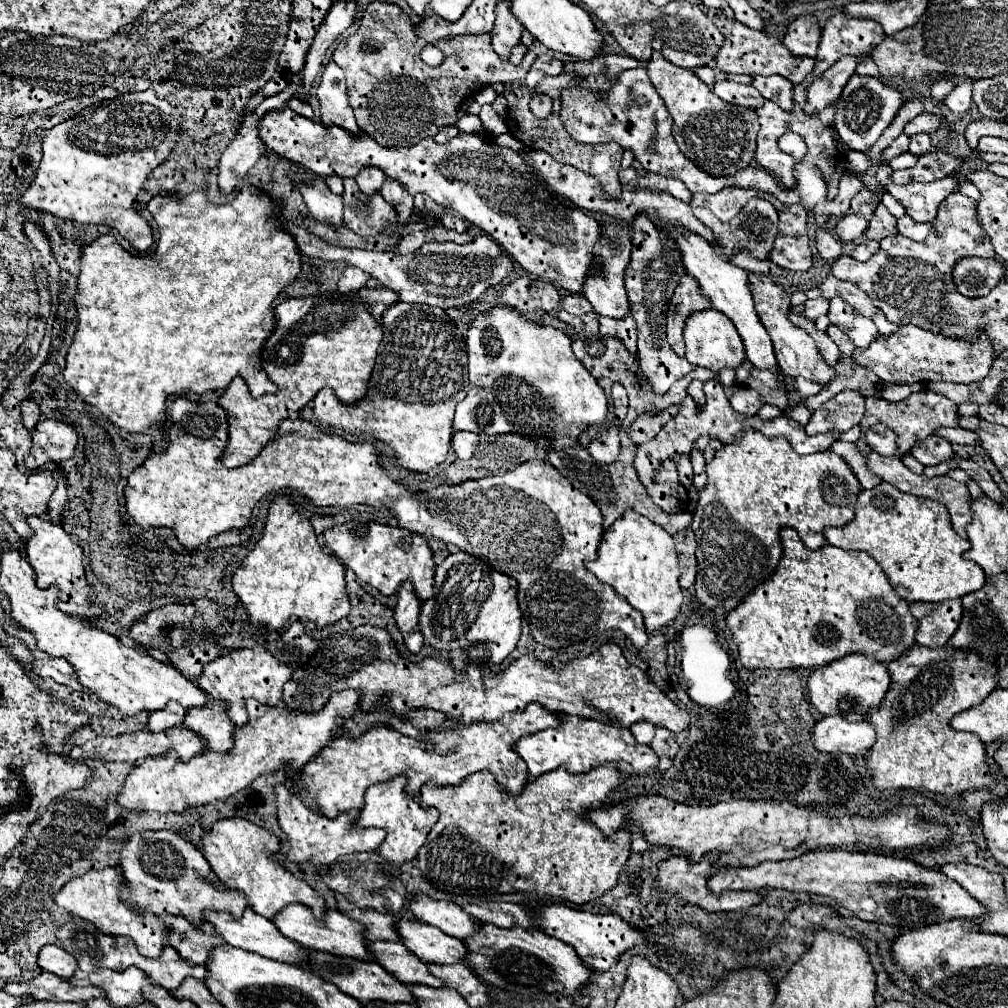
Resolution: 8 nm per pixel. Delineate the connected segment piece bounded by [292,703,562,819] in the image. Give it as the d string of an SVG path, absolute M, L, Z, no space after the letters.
M536 703L528 705L520 713L506 713L504 717L488 723L478 721L456 727L454 721L448 721L446 715L432 709L412 711L410 721L424 731L426 741L410 739L384 725L370 727L360 737L340 737L314 757L300 773L292 773L294 791L312 811L320 811L328 819L334 819L342 811L360 811L364 807L364 793L370 785L388 781L400 773L408 777L406 793L410 797L416 797L424 783L458 785L464 777L484 769L496 777L504 791L518 795L528 783L528 771L520 755L512 751L512 745L528 733L562 723L554 713L548 713L548 709Z

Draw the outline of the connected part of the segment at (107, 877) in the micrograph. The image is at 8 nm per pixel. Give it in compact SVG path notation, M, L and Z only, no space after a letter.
M104 867L100 871L88 871L80 877L70 879L54 897L54 903L62 909L66 909L70 915L78 915L82 919L88 919L90 923L94 923L96 927L100 927L100 931L108 933L108 935L130 935L136 941L138 951L144 957L160 957L164 943L164 927L158 921L158 917L154 915L144 915L132 907L128 907L126 903L120 901L118 893L120 887L124 887L124 879L122 875L112 869L112 867Z

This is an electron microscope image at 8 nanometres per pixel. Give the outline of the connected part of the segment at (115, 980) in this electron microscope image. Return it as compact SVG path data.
M128 967L126 971L100 969L94 973L76 971L68 983L74 987L94 985L102 989L112 1007L136 1007L136 1003L144 1003L142 987L148 985L148 977L136 967Z

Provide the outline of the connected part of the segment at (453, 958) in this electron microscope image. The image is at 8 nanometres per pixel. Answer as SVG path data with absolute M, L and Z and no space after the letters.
M400 919L396 923L396 931L400 931L400 939L404 941L406 949L420 957L424 963L462 963L466 957L466 947L460 939L444 935L438 927L414 921L414 919Z

